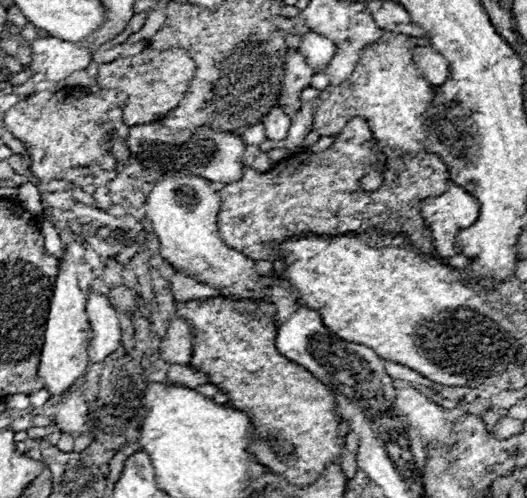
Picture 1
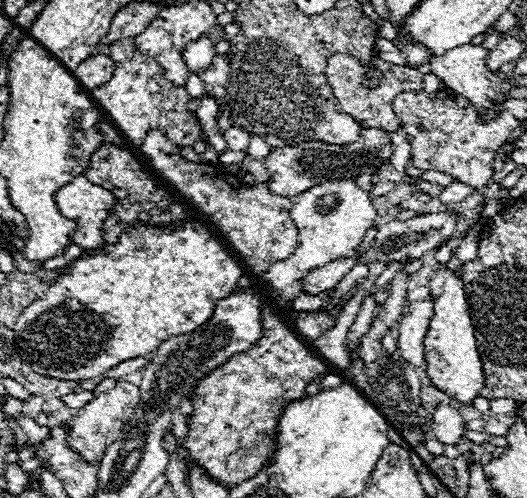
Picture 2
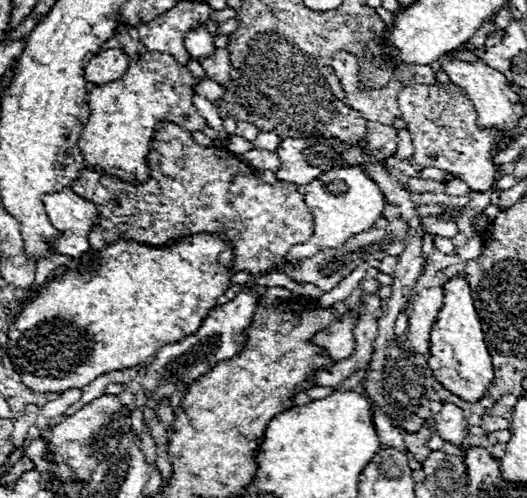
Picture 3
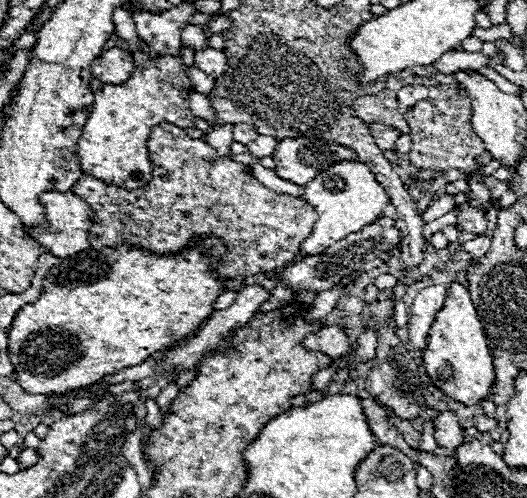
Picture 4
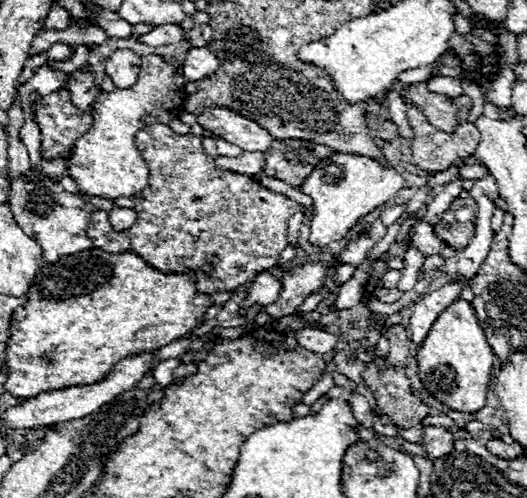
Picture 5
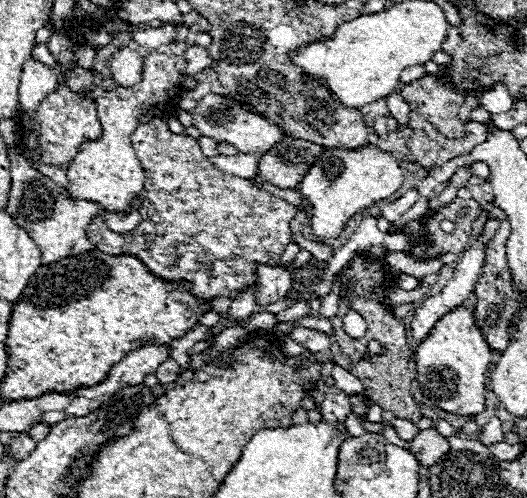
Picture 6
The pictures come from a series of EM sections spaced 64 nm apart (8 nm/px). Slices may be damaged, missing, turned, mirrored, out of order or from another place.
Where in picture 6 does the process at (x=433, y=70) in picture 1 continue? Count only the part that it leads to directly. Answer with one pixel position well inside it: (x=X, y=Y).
(x=127, y=65)

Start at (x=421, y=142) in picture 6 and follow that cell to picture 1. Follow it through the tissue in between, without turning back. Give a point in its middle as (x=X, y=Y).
(x=65, y=129)

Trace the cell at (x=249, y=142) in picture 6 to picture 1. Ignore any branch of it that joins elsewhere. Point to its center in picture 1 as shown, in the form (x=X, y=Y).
(x=276, y=124)

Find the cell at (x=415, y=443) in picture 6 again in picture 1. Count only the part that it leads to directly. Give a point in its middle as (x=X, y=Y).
(x=71, y=412)

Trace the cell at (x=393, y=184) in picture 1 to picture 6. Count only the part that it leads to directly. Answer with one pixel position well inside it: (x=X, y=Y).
(x=200, y=226)

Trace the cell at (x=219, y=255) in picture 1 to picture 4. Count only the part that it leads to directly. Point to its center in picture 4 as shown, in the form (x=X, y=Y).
(x=346, y=197)

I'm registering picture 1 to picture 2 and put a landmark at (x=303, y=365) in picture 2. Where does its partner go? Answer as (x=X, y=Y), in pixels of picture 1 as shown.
(x=234, y=375)

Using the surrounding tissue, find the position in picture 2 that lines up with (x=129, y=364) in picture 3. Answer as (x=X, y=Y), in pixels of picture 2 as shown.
(x=137, y=356)

